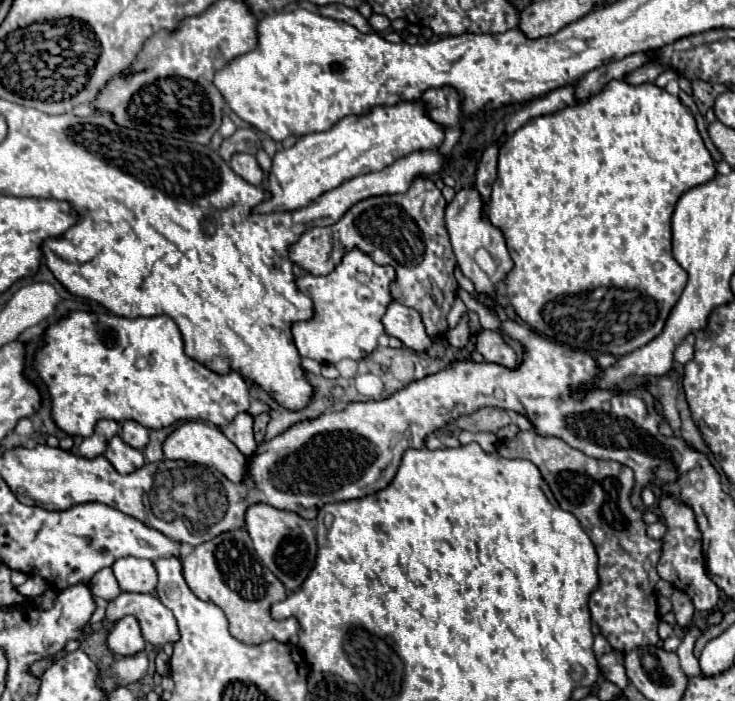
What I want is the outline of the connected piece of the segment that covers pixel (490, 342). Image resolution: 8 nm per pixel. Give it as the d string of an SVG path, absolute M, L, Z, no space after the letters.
M484 330L482 336L478 336L476 350L484 356L486 362L502 364L504 368L510 368L510 370L514 370L518 366L516 352L502 340L502 336L498 332Z

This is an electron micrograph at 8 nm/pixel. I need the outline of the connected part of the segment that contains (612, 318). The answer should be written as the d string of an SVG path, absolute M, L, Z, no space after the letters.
M610 80L598 94L590 96L586 102L572 104L554 114L528 120L500 148L498 178L492 186L492 198L488 208L488 220L494 226L502 228L510 258L514 262L514 268L506 274L506 296L514 306L516 314L536 332L552 340L556 338L556 342L588 354L602 352L612 356L624 356L654 340L664 330L664 324L674 304L678 302L682 288L686 286L686 272L672 256L674 206L686 190L712 180L714 174L716 174L714 160L702 142L702 136L696 128L690 110L680 102L678 96L668 94L664 88L658 88L656 84L650 82L640 86L630 86L622 80Z

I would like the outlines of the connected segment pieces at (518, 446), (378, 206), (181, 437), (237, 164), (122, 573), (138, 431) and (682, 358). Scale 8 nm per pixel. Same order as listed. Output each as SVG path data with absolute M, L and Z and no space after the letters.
M534 428L518 432L516 438L498 446L504 458L524 458L538 466L562 510L572 512L598 552L598 588L590 594L590 614L608 638L610 646L620 652L636 646L658 644L658 604L656 604L656 564L660 560L660 542L646 536L642 512L630 504L634 474L628 466L612 460L598 460L568 446L556 436L540 436Z
M414 178L404 194L360 200L332 226L314 226L306 230L290 246L290 258L310 274L318 276L326 274L324 270L330 272L340 258L354 248L368 254L380 266L392 266L396 270L396 278L390 284L392 296L396 296L400 304L420 312L426 334L432 338L432 346L426 350L426 354L430 358L442 358L446 348L440 340L448 332L446 316L460 288L454 276L456 258L444 228L444 208L446 200L434 182L430 178Z
M182 422L166 436L162 450L164 450L164 458L168 460L186 460L186 462L202 464L202 466L212 466L218 472L222 472L230 482L240 482L242 476L246 474L248 458L244 458L240 450L228 438L224 438L220 428L204 424L204 422Z
M234 154L232 160L230 160L230 168L240 176L244 178L246 182L254 184L254 186L260 186L264 182L264 174L262 174L262 168L256 160L256 156L252 154Z
M128 556L116 560L112 568L122 592L154 592L158 584L152 560Z
M128 420L122 424L120 438L124 438L124 442L128 442L132 448L142 450L148 444L148 428L144 428L142 424L134 420Z
M690 332L690 334L678 344L678 348L676 348L676 352L674 352L674 360L680 362L680 364L686 364L686 362L692 360L692 354L694 354L694 334Z

